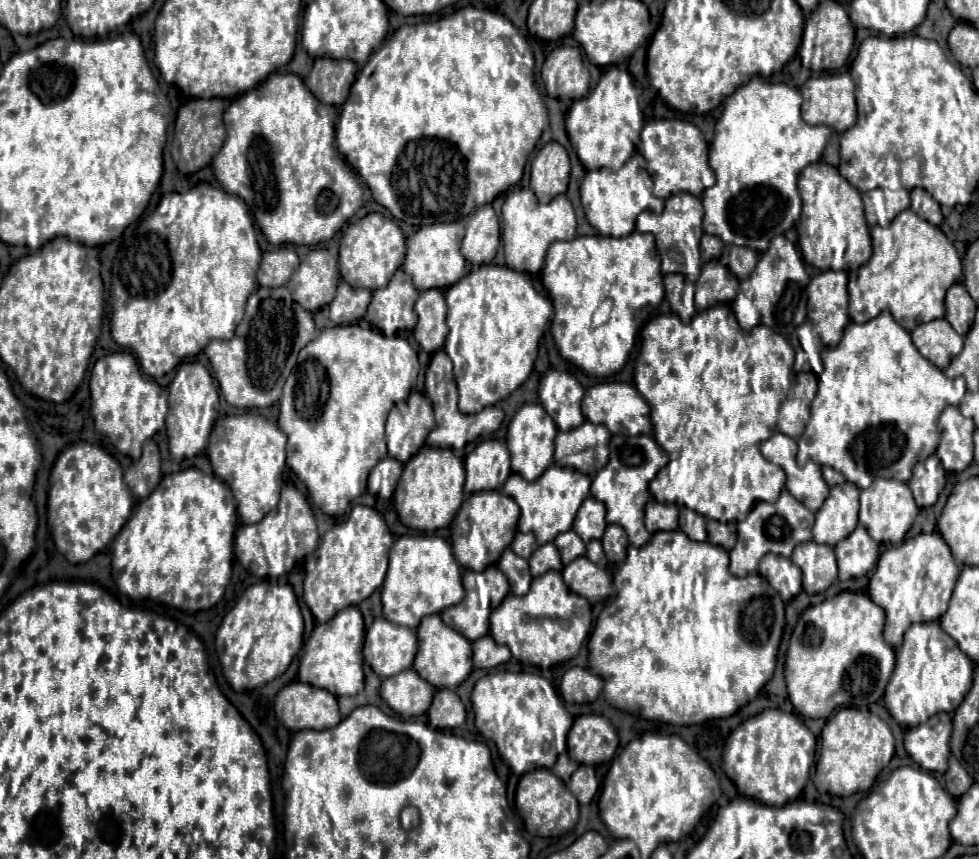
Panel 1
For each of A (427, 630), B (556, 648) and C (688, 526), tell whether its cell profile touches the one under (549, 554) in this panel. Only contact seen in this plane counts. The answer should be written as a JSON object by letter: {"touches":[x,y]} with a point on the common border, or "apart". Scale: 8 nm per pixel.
{"A":"apart","B":{"touches":[546,572]},"C":"apart"}

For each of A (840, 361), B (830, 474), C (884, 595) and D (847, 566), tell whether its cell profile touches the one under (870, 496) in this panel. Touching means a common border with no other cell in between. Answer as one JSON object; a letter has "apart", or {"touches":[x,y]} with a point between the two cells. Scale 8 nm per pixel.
{"A":{"touches":[883,478]},"B":"apart","C":{"touches":[897,543]},"D":{"touches":[869,533]}}

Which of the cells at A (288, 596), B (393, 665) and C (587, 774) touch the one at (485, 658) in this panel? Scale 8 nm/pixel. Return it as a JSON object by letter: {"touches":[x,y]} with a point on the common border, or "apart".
{"A":"apart","B":"apart","C":"apart"}

